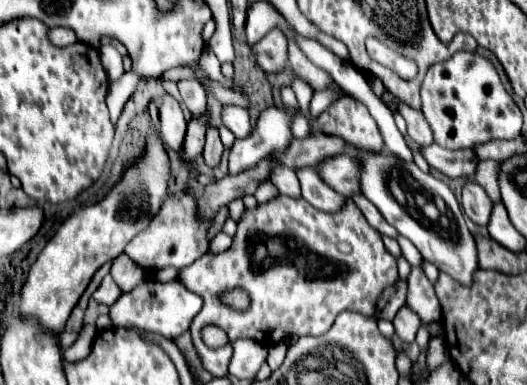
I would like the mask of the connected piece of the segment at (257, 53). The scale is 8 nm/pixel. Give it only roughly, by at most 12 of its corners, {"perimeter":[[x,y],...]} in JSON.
{"perimeter":[[270,30],[256,48],[254,62],[266,72],[288,66],[284,34]]}

